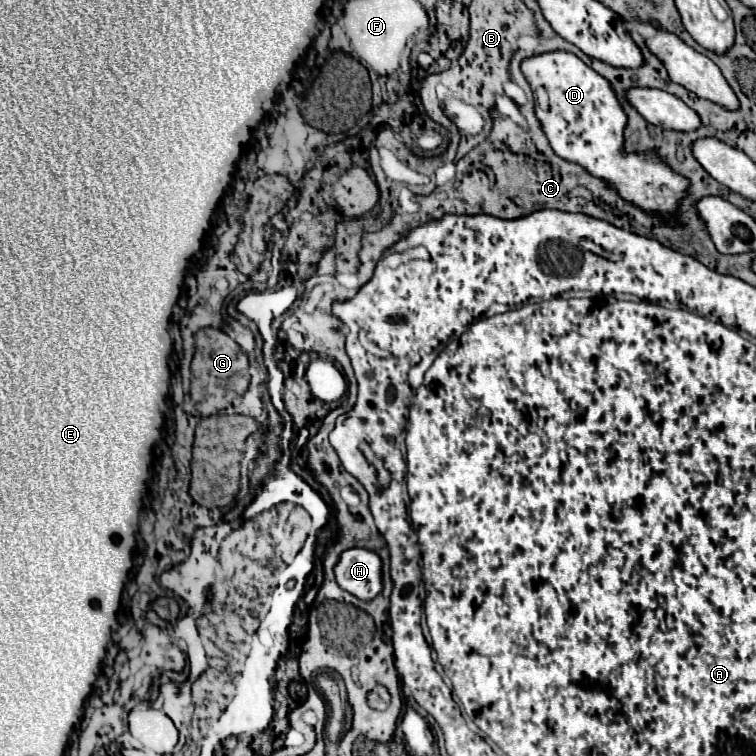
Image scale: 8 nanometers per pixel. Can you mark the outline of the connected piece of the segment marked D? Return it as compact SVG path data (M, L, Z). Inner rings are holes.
M548 51L526 57L520 69L534 93L534 111L540 127L558 157L580 163L594 177L606 179L624 199L642 209L664 213L676 209L676 203L686 195L688 181L662 163L656 153L620 153L624 145L622 131L626 127L626 113L604 77L568 51Z

